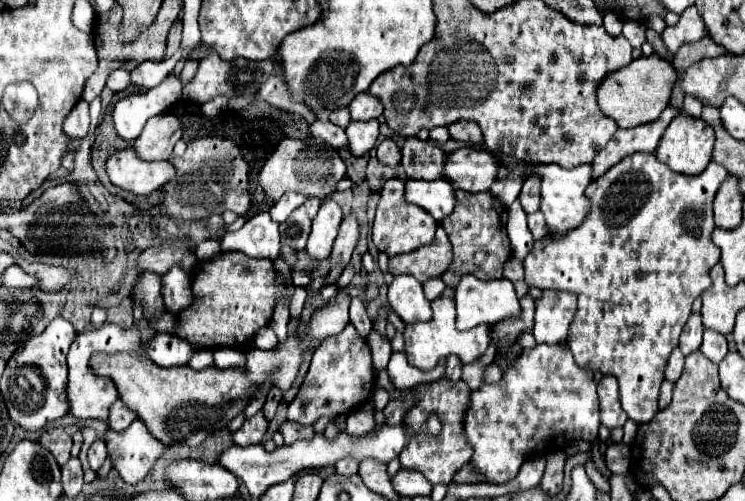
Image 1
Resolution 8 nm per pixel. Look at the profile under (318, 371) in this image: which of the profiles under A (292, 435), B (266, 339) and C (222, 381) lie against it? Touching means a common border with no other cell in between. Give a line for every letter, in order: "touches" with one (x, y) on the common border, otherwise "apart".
A: touches (300, 423)
B: apart
C: touches (328, 337)

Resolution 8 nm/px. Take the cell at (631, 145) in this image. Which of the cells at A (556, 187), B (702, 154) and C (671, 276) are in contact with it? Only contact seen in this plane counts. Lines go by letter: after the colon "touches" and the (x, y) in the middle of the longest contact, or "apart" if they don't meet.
A: touches (592, 170)
B: touches (665, 130)
C: touches (621, 159)

